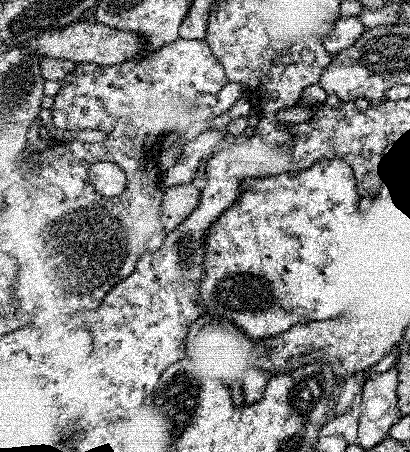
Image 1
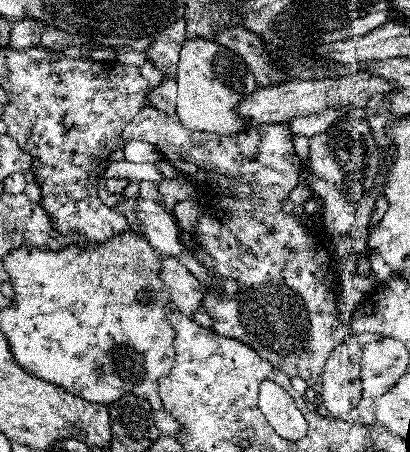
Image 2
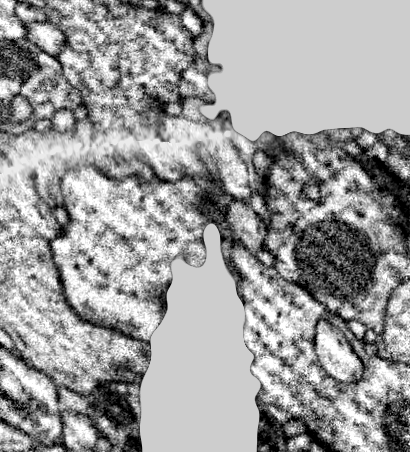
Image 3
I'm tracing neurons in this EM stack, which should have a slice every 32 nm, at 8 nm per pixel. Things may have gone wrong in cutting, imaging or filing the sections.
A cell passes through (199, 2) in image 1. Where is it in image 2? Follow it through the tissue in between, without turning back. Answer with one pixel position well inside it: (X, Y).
(165, 97)

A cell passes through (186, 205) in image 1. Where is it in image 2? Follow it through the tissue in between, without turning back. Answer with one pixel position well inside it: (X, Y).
(187, 293)

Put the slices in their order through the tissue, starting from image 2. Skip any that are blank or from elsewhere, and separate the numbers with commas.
2, 3, 1

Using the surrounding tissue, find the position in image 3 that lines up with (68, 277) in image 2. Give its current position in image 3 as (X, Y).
(130, 209)

